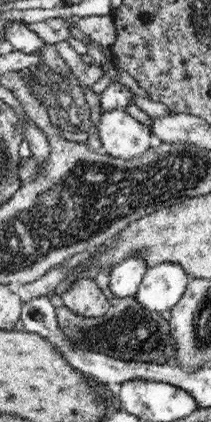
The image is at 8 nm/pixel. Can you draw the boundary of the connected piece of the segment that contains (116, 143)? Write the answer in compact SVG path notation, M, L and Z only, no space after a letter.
M123 109L103 113L98 130L101 151L115 158L139 158L156 143L149 126L137 122Z

